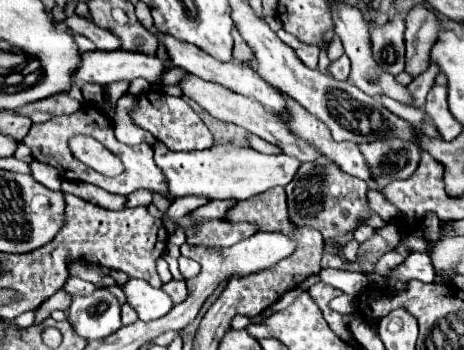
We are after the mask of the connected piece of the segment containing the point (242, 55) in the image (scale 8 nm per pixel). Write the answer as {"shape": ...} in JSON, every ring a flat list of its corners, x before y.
{"shape":[[233,29,233,41,235,41,235,47,233,47,233,59,237,59,239,63,255,61,251,49,247,47,247,43,243,41,243,37,241,37,241,33,239,33,237,29]]}

